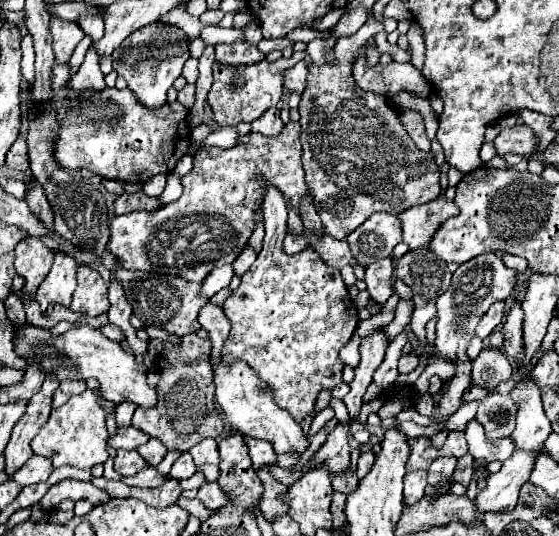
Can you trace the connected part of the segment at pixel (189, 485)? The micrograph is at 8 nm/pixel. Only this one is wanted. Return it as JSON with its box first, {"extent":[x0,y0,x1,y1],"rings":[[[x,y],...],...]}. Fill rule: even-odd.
{"extent":[179,472,207,490],"rings":[[[195,472],[189,480],[181,480],[179,484],[181,484],[181,488],[183,488],[183,490],[197,490],[197,488],[201,488],[205,482],[207,482],[207,480],[205,480],[205,476],[203,476],[201,472]]]}

